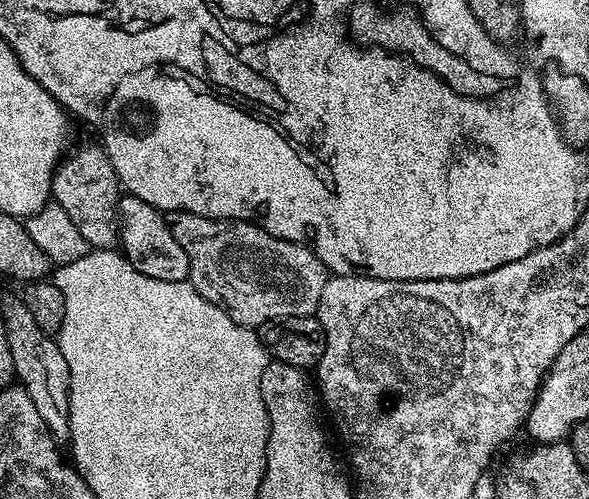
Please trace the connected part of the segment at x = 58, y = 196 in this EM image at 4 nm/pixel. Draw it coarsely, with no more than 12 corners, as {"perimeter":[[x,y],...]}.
{"perimeter":[[102,146],[79,147],[51,199],[88,248],[119,241],[119,178]]}

